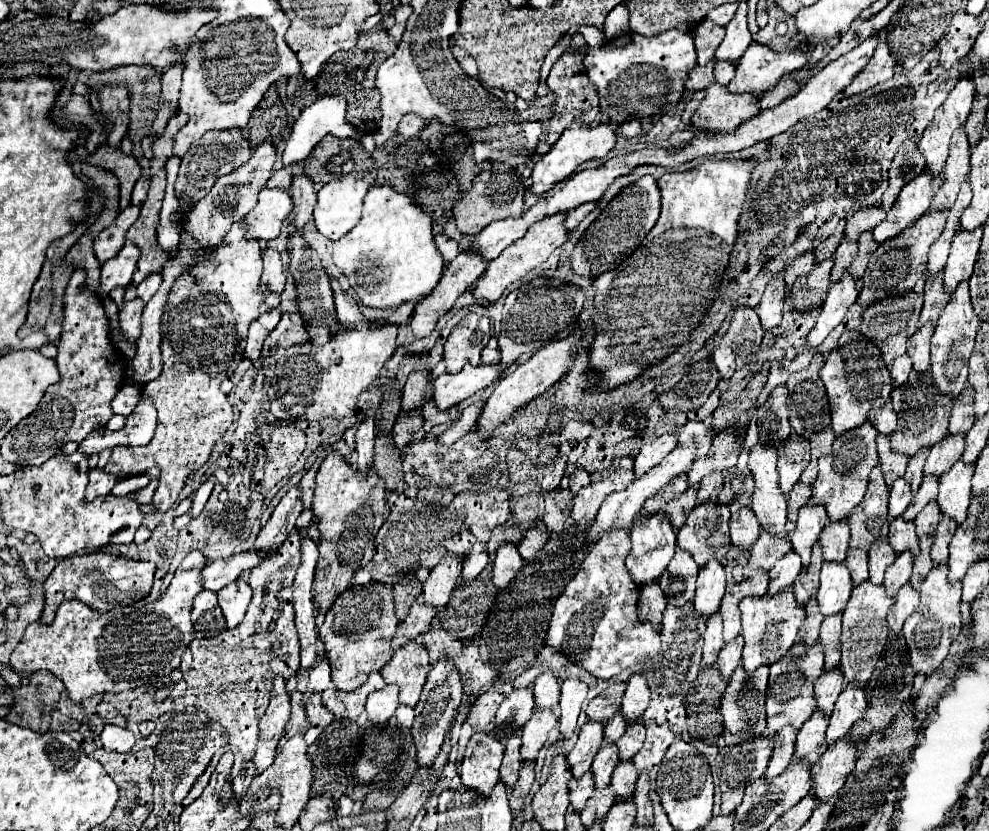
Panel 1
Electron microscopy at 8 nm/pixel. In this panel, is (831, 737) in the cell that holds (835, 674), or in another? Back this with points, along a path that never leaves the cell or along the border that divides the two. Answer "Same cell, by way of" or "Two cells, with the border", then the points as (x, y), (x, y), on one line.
Two cells, with the border (829, 718), (829, 716), (832, 714), (832, 711), (834, 711), (836, 701), (838, 700), (840, 693), (842, 693), (842, 691), (844, 690), (845, 684)

